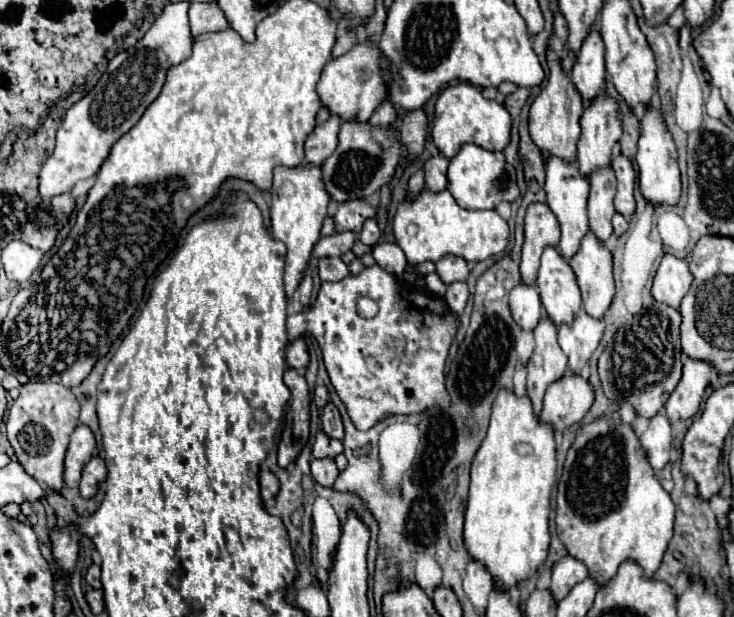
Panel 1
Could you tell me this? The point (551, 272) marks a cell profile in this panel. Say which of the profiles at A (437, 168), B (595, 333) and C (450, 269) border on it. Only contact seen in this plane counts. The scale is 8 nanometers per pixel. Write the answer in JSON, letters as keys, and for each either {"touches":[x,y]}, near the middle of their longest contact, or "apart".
{"A":"apart","B":{"touches":[571,319]},"C":"apart"}

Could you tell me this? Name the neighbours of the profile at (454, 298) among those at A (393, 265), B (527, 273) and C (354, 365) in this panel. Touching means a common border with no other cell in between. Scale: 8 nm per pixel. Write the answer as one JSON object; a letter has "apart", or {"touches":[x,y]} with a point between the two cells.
{"A":"apart","B":"apart","C":{"touches":[448,308]}}

